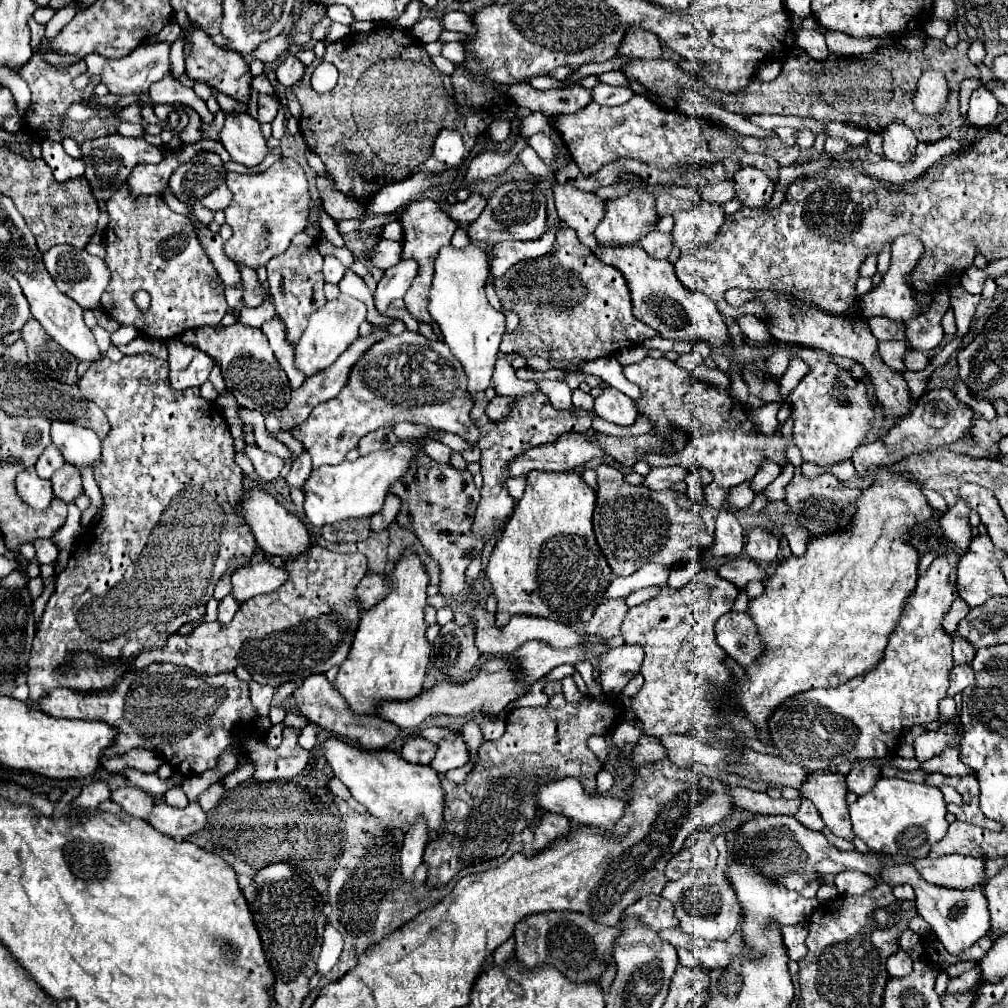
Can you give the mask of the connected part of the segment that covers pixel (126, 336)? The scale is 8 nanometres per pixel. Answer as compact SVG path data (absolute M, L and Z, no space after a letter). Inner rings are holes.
M119 326L119 330L111 334L111 344L115 344L115 346L129 344L137 334L139 334L139 332L137 332L133 326Z

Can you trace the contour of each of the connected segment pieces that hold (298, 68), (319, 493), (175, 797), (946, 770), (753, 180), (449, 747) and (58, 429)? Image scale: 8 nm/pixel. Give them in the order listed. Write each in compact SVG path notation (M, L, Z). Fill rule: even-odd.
M289 54L289 56L277 66L277 70L275 70L279 84L285 86L285 88L289 88L289 86L293 86L295 82L299 82L301 76L303 76L303 72L305 72L305 66L303 66L293 54Z
M429 432L415 438L403 438L389 450L371 452L369 456L361 456L355 462L341 462L337 466L321 466L313 470L309 480L305 482L305 514L313 526L325 526L347 518L363 518L373 516L383 508L385 496L389 494L393 482L399 476L405 476L409 464L417 458L417 452L423 450L425 440L441 440L441 432Z
M171 788L171 790L167 790L165 792L165 802L169 804L169 806L179 806L179 808L185 808L189 802L187 802L187 796L185 796L185 792L181 790L181 788Z
M945 748L941 756L935 756L923 764L923 770L927 772L941 772L945 776L967 776L973 774L973 770L959 760L959 748Z
M741 166L735 176L735 198L749 208L763 208L769 204L775 184L767 180L763 170L757 170L755 166Z
M459 736L459 740L455 742L439 742L439 750L435 752L435 758L431 760L431 766L439 772L439 774L447 774L453 768L461 768L465 766L469 754L467 754L467 746L463 742L463 738Z
M51 422L51 438L69 464L77 468L83 464L95 468L101 456L101 440L91 428L69 422Z

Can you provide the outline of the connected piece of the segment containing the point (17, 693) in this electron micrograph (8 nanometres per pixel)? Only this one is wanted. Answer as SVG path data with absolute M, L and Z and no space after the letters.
M25 675L19 676L17 679L17 687L13 691L13 698L21 700L21 702L27 702L29 700L29 687Z

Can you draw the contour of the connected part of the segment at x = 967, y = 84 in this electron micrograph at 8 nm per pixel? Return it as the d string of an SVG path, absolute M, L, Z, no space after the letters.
M965 80L960 87L960 108L961 116L967 117L968 111L968 103L971 96L971 92L975 90L975 88L979 88L981 86L981 82L979 80Z

